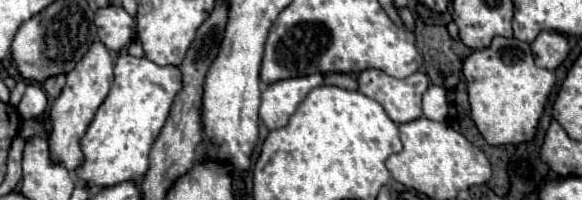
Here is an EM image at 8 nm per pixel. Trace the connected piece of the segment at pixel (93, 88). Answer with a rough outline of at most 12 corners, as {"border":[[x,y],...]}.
{"border":[[95,41],[49,113],[49,147],[75,171],[79,141],[113,85],[113,59]]}

